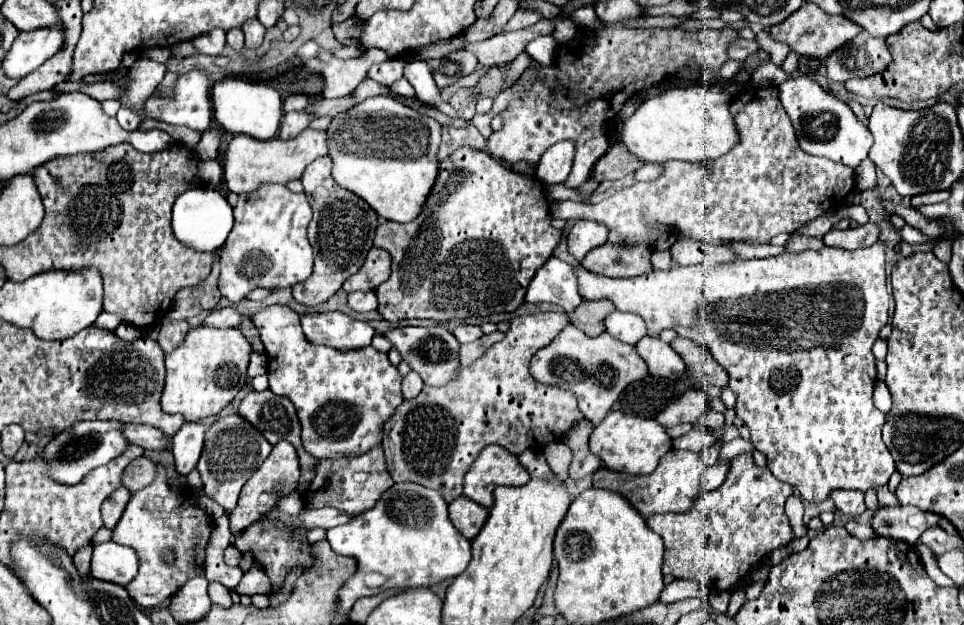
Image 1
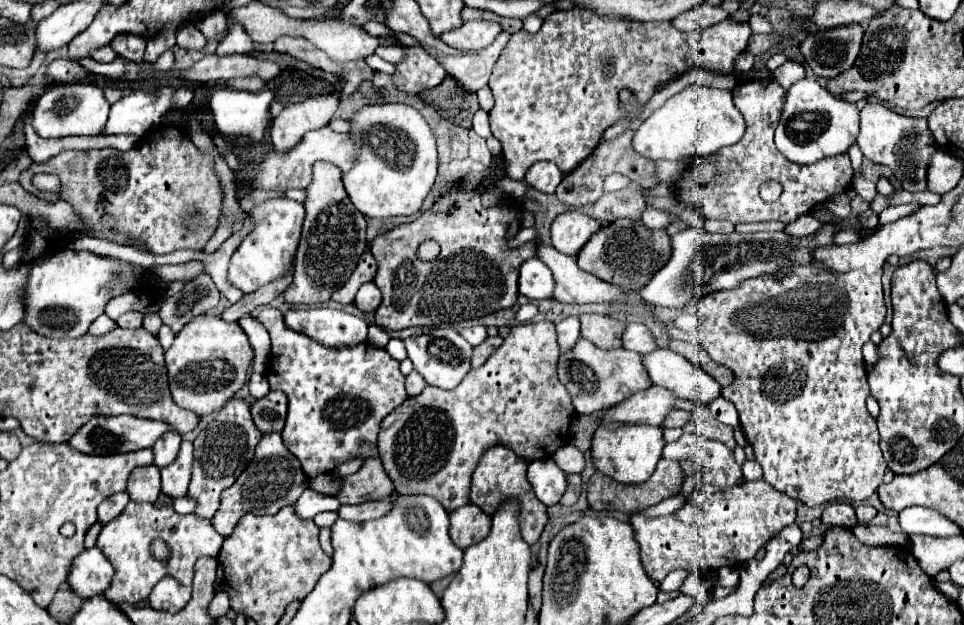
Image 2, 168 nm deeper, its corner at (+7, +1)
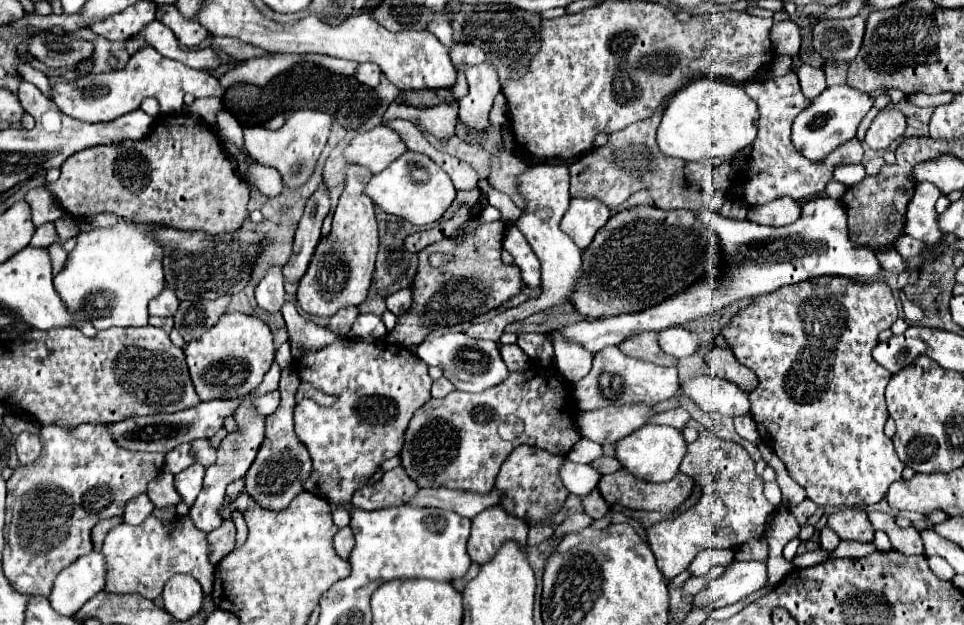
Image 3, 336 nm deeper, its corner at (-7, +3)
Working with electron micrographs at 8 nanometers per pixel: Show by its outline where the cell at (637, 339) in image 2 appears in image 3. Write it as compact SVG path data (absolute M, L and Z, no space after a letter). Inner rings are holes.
M678 326L678 328L668 328L664 332L658 332L658 342L666 354L684 358L684 356L692 356L698 350L700 334Z

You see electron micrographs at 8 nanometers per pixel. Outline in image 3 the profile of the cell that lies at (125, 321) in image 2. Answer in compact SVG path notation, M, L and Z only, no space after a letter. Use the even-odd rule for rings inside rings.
M118 222L110 228L94 228L88 232L80 232L76 238L74 250L68 254L66 266L54 278L54 288L78 318L90 322L96 330L104 330L110 326L146 326L148 324L148 302L156 298L164 290L164 248L154 240L148 226L158 228L158 224L134 224L134 222Z

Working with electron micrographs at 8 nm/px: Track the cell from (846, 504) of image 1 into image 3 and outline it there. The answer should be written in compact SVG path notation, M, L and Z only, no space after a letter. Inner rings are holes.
M842 508L828 516L830 530L834 530L840 540L856 540L856 542L872 542L874 540L874 528L868 520L866 512Z

